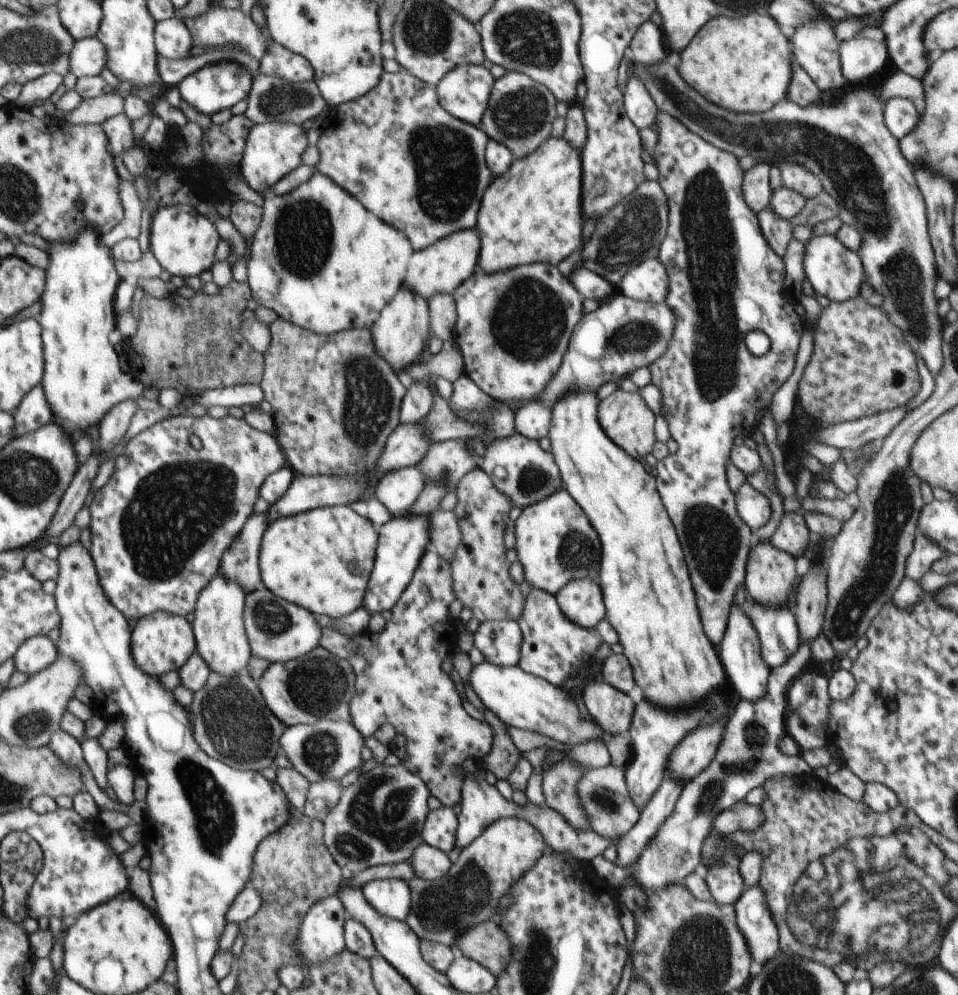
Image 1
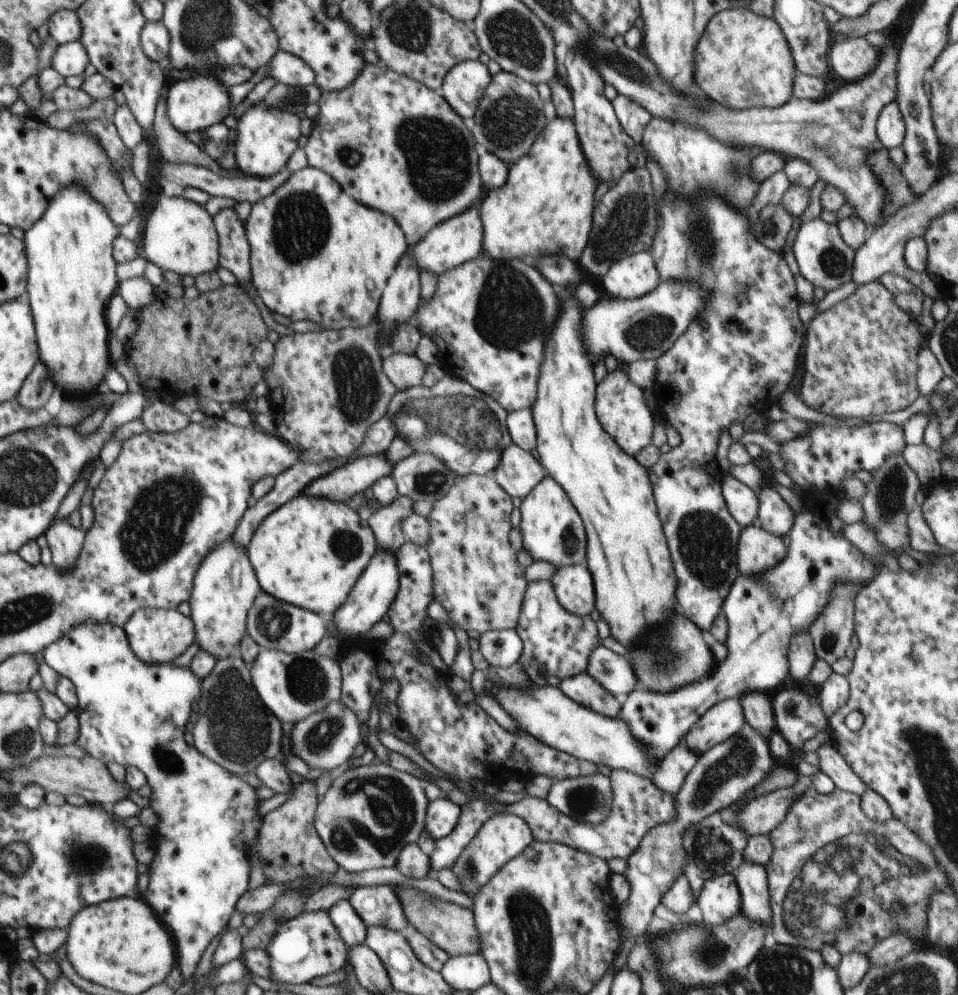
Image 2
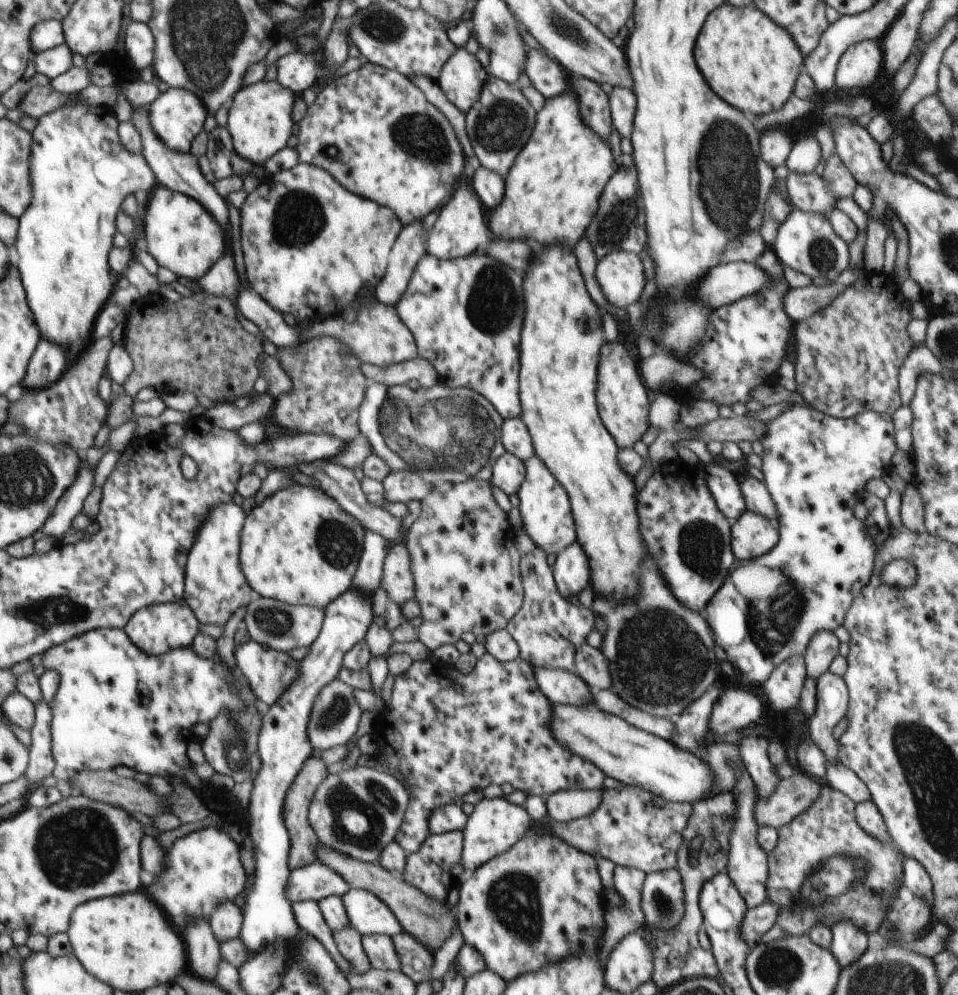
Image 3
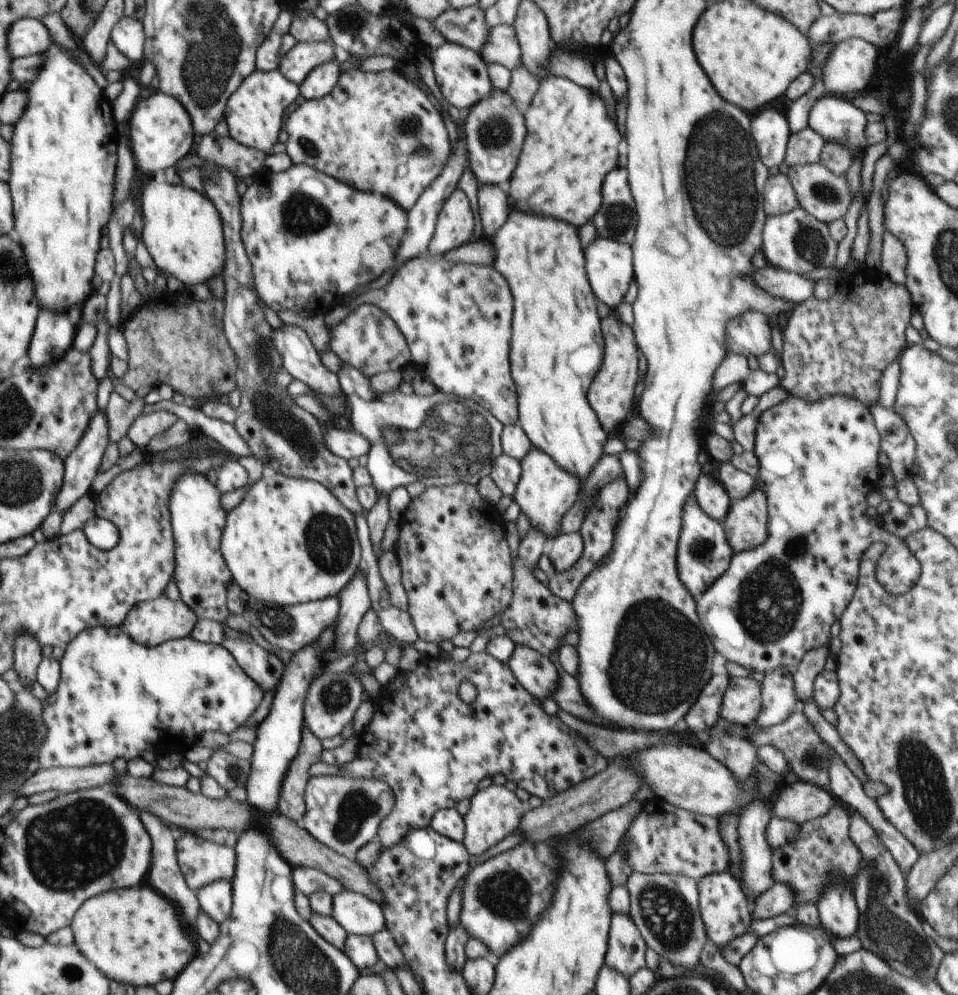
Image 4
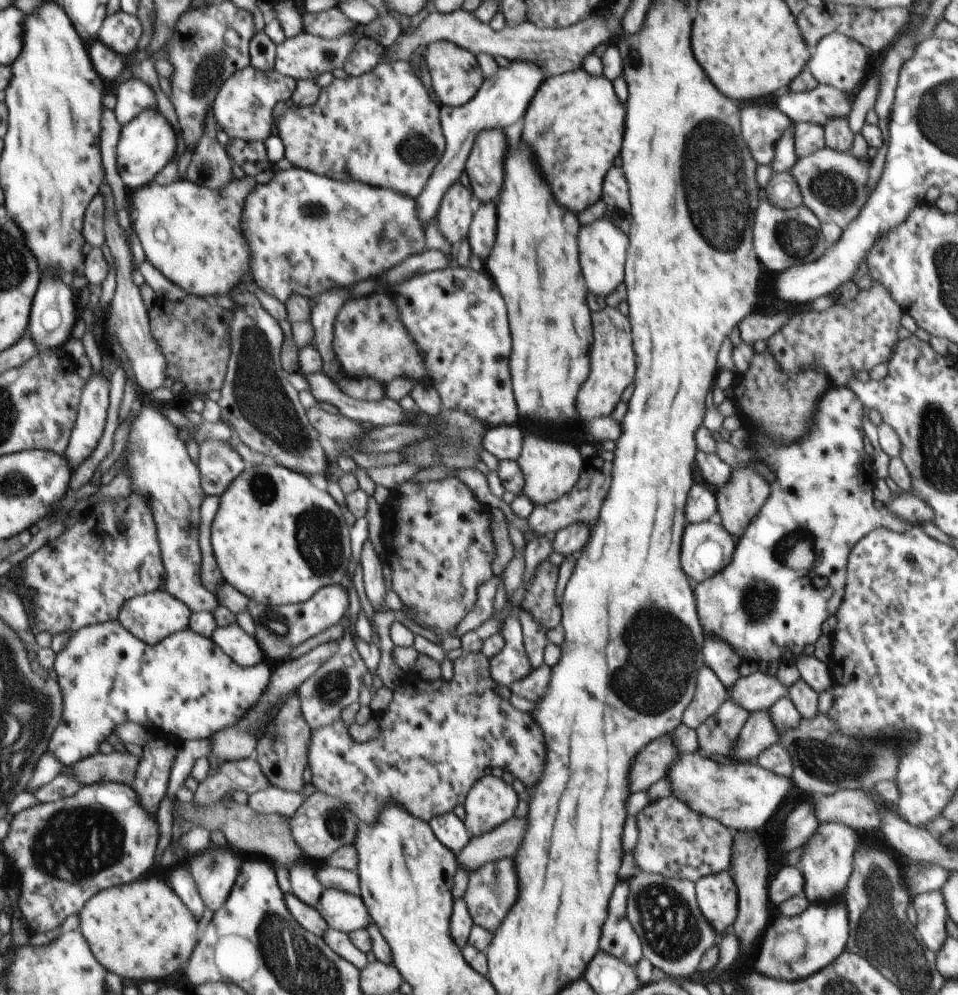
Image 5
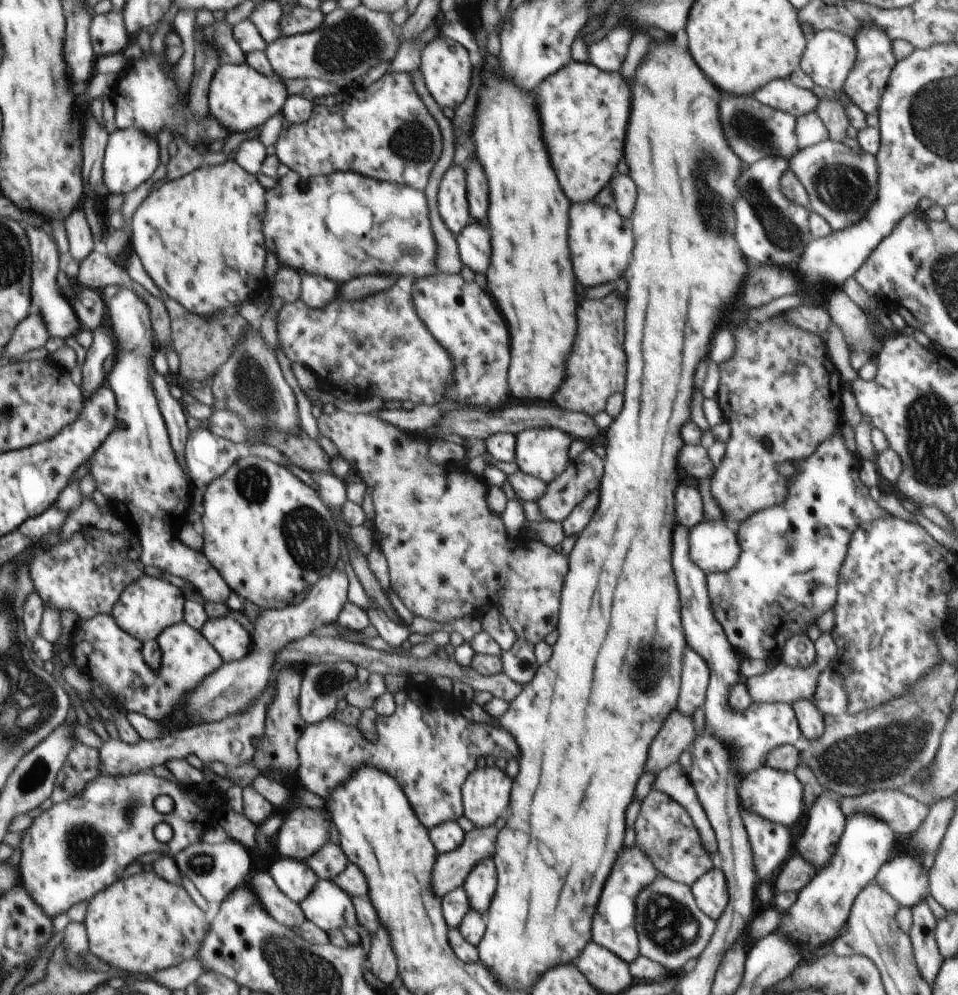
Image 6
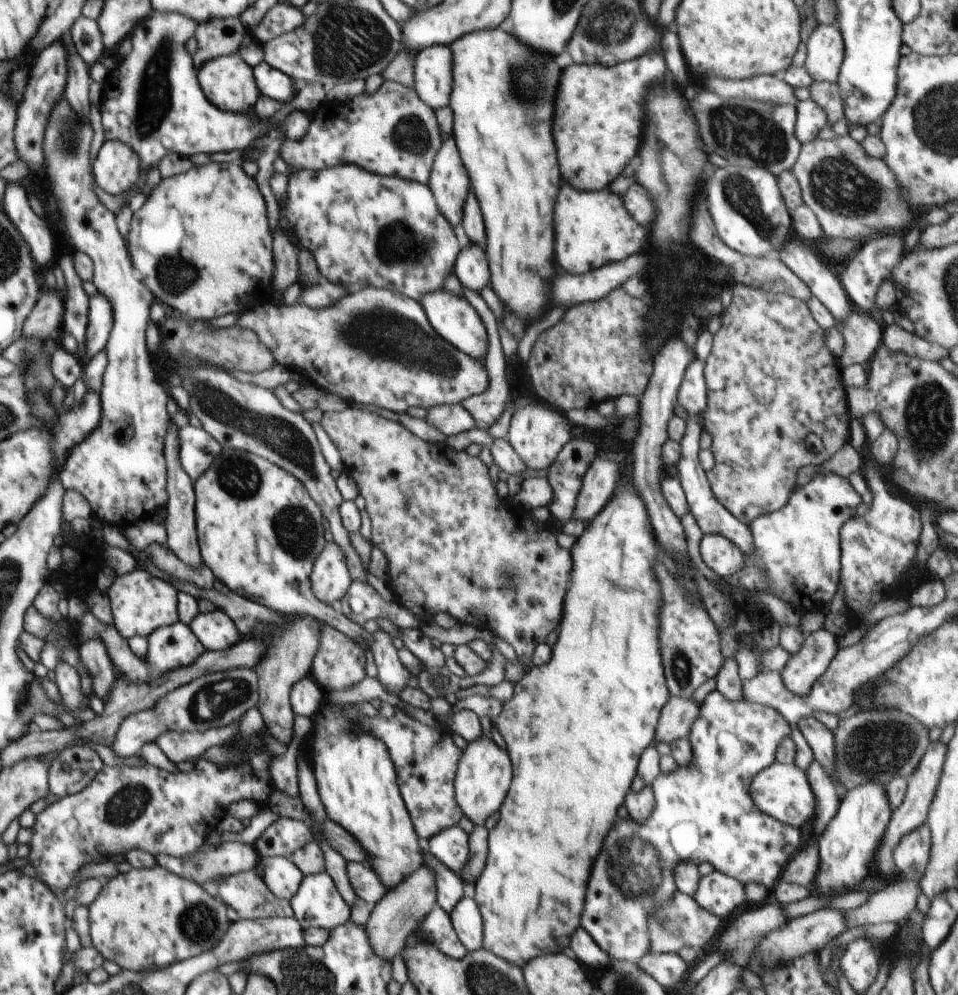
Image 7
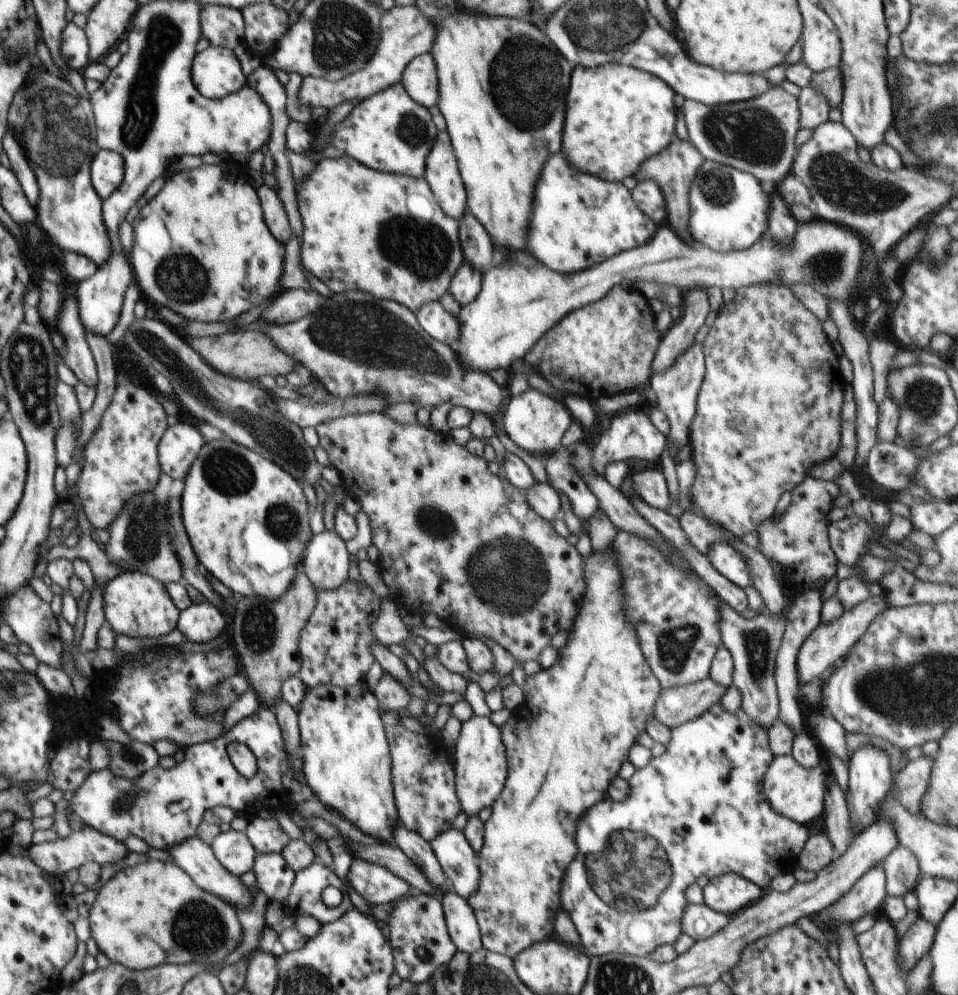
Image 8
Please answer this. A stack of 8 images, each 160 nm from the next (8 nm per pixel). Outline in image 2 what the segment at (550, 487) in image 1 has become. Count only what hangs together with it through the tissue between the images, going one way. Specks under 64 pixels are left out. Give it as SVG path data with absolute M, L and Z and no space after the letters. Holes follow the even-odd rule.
M512 442L503 448L496 468L492 471L493 479L511 496L519 496L521 499L527 497L533 488L547 474L543 464L530 453L525 451L520 445Z

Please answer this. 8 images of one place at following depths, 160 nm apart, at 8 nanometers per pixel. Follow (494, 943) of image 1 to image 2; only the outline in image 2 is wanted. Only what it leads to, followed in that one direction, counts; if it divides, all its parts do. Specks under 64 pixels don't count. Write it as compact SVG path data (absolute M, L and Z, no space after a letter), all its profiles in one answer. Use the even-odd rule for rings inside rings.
M394 887L401 898L405 915L426 938L449 954L450 957L458 955L478 955L481 952L481 936L475 925L473 910L450 901L442 901L427 893L420 893L412 889Z

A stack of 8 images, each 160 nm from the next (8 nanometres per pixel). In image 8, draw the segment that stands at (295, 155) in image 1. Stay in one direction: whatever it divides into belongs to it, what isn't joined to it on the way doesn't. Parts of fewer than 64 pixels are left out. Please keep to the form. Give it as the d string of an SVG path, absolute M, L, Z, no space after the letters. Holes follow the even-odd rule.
M212 45L195 54L191 77L200 94L212 100L223 99L247 86L247 76L234 51Z

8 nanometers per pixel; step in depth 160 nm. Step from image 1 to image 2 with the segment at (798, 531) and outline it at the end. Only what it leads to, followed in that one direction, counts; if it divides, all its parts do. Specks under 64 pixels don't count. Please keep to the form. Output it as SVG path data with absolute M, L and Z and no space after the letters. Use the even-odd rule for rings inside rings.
M763 488L758 495L759 515L758 526L766 532L785 538L793 526L795 513L792 508L772 488Z

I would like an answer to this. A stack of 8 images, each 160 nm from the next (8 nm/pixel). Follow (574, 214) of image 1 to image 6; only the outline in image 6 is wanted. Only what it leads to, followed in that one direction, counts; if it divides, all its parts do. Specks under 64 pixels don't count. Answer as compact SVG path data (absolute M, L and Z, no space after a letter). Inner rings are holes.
M570 62L538 86L536 106L544 144L558 182L570 202L593 201L616 174L616 164L624 154L624 136L630 116L628 92L618 72L601 71L590 62Z

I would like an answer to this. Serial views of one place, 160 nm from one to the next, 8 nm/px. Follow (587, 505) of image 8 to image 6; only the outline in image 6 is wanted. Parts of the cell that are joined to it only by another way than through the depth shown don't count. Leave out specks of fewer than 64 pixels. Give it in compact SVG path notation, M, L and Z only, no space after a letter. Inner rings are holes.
M592 449L586 450L575 460L570 461L566 470L557 476L546 487L546 492L536 500L542 516L547 521L561 523L571 515L571 512L578 506L594 489L599 488L602 480L602 468L604 461L594 453Z

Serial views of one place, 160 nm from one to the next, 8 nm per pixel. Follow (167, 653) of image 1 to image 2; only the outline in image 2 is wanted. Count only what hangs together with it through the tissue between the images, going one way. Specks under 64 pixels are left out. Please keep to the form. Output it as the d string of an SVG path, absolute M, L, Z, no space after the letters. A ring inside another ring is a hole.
M138 609L123 626L133 653L145 663L172 663L195 642L194 623L176 609Z

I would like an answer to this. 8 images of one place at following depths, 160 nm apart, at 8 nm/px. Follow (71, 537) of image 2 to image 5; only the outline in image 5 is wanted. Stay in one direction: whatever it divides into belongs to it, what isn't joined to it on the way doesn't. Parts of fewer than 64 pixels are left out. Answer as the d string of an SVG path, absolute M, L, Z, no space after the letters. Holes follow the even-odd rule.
M102 371L98 376L92 376L89 381L84 385L82 396L80 399L80 404L78 407L78 414L76 417L76 422L74 428L71 432L71 437L66 447L65 453L63 454L68 461L69 467L71 468L71 476L72 471L76 471L78 467L81 466L85 460L90 458L90 455L93 454L94 449L98 446L99 440L101 436L104 434L105 426L107 423L107 410L109 409L109 381L106 380L103 375Z

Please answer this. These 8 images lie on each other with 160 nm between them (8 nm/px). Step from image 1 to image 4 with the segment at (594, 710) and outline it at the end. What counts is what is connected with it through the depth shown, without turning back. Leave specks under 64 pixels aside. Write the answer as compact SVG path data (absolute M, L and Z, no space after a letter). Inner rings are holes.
M515 644L508 664L518 682L541 702L559 685L560 674L551 658L530 647Z

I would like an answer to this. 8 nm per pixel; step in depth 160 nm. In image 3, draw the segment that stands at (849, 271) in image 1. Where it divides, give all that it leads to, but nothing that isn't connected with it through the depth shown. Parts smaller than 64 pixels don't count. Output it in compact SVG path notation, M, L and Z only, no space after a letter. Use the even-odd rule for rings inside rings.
M794 208L780 225L774 244L770 246L783 266L803 272L810 278L836 280L850 264L848 243L831 227L829 219L818 213L804 212Z

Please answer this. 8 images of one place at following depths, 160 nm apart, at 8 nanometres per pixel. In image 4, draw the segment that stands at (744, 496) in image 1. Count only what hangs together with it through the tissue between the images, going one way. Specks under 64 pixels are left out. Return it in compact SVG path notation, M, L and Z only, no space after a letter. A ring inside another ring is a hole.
M700 473L693 493L696 495L700 508L708 516L723 522L730 510L731 498L724 485L711 475Z

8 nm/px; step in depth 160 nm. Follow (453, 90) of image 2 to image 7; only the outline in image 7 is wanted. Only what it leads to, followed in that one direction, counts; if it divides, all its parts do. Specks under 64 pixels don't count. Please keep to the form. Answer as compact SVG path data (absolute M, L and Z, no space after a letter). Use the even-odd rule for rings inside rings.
M449 44L427 46L417 52L414 90L430 108L444 108L453 88L453 52Z

